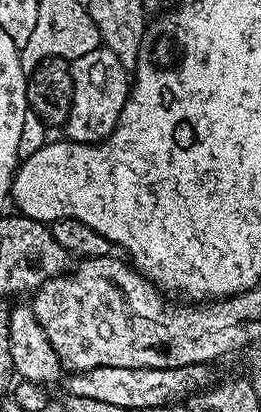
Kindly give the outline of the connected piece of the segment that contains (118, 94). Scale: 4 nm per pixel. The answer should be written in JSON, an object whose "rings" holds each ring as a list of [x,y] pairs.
{"rings":[[[104,45],[76,57],[70,63],[72,109],[64,124],[65,138],[71,143],[102,143],[116,129],[120,113],[130,96],[132,75],[127,67]]]}

